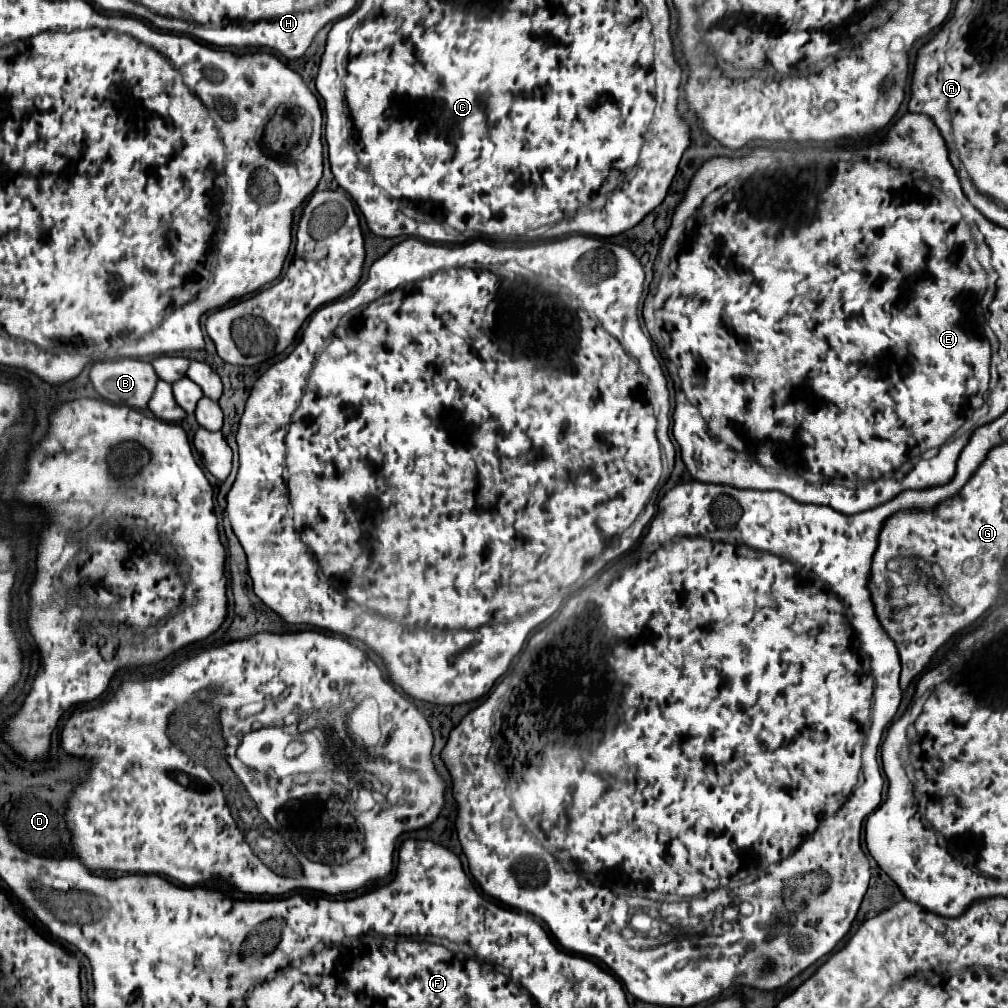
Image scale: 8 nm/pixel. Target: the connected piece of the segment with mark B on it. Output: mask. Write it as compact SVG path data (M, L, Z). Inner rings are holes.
M118 358L118 360L108 360L108 362L94 362L90 366L90 382L102 398L106 398L114 404L126 404L126 406L144 410L154 392L158 376L156 376L154 368L150 366L150 362L146 362L146 360Z

